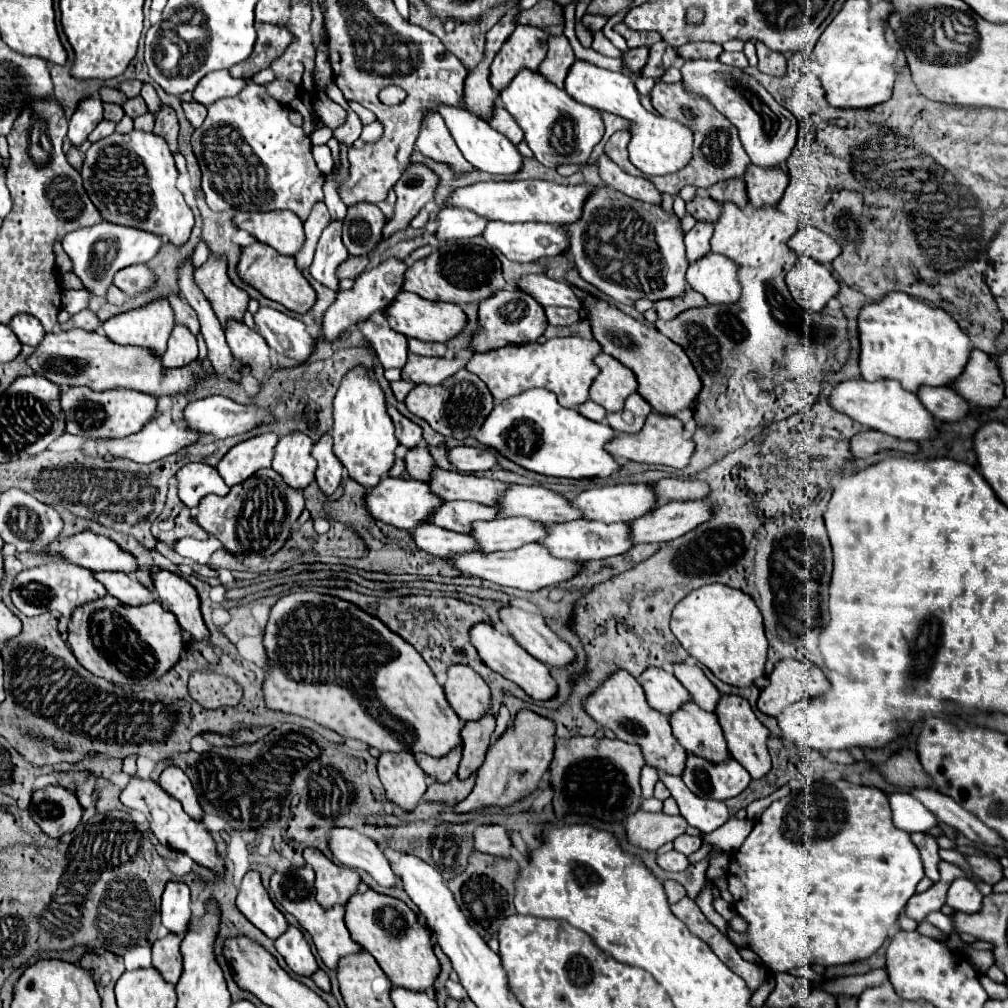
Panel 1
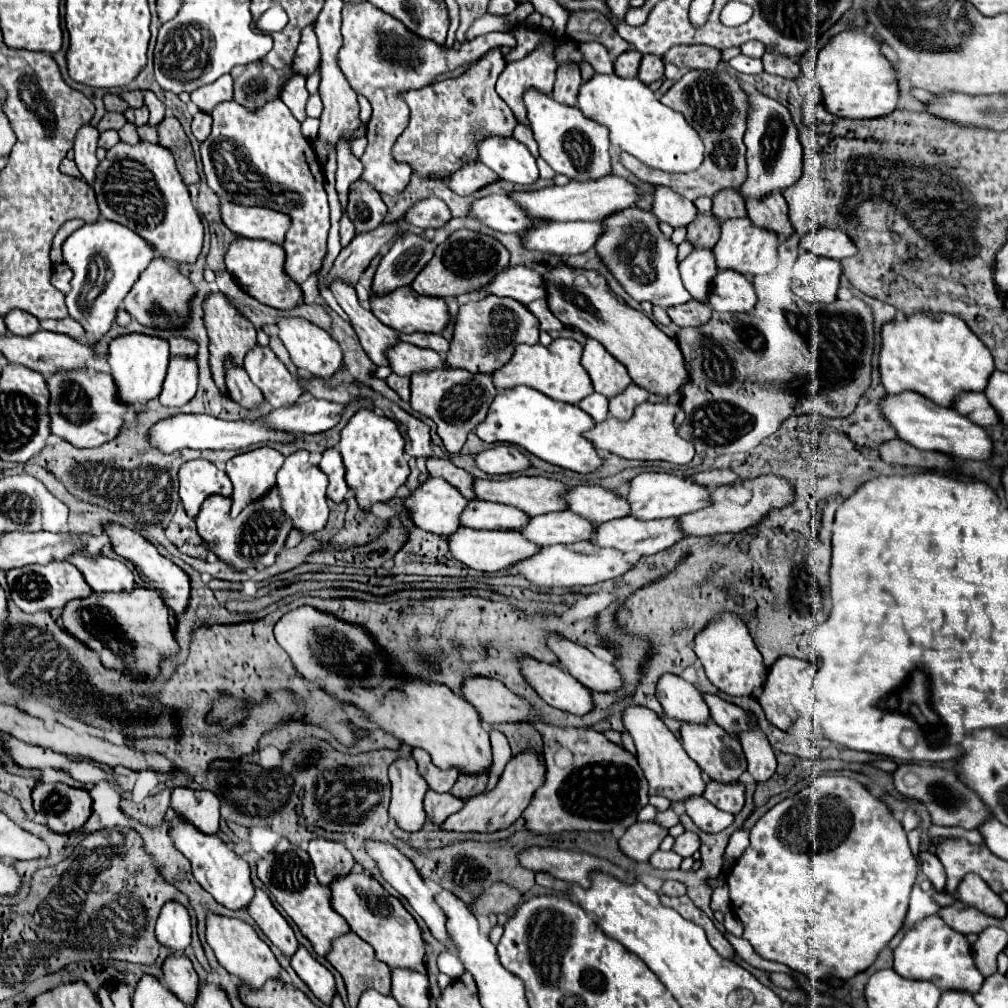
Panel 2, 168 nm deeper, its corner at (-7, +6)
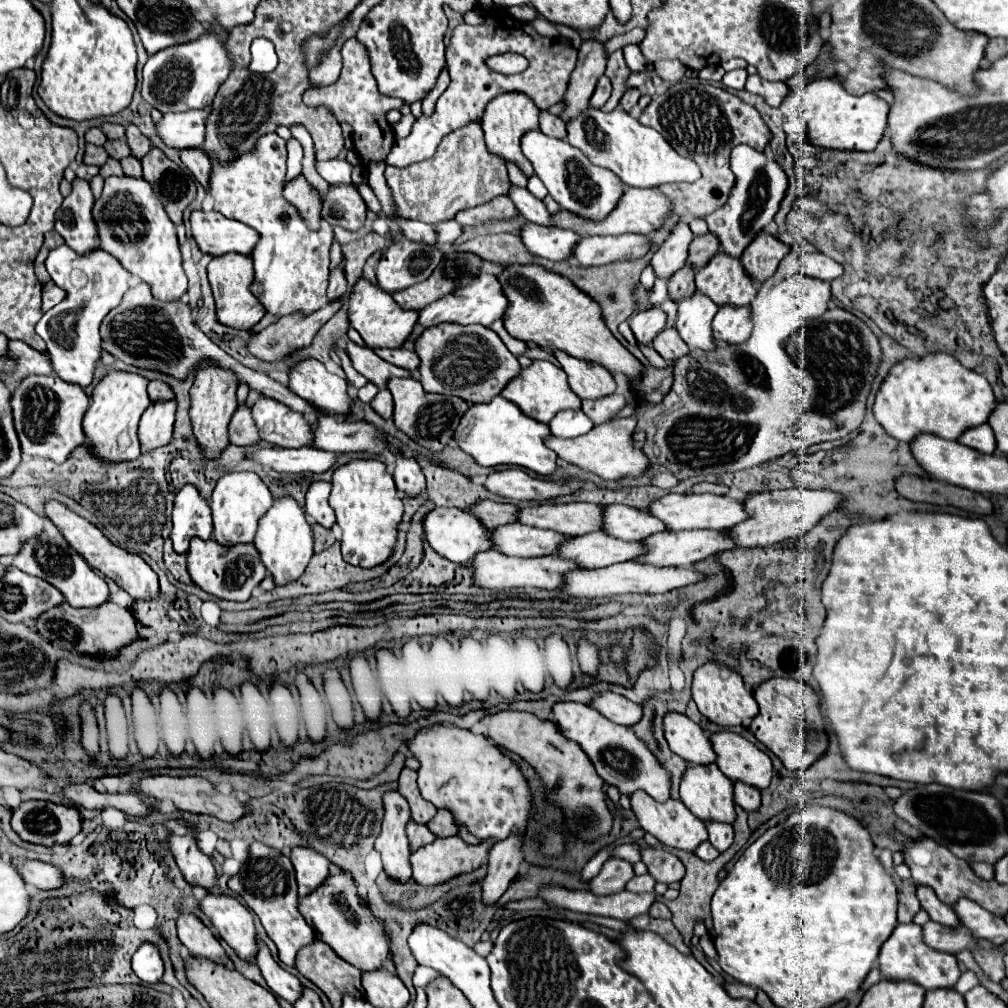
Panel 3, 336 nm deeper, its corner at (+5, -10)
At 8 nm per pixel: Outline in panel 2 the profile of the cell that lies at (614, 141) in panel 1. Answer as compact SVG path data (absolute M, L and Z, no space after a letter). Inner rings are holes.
M690 70L662 96L662 104L680 112L704 140L706 160L702 162L702 166L688 174L668 174L656 168L648 168L630 154L620 152L622 164L630 172L634 172L638 180L652 186L666 186L692 202L700 196L714 198L720 190L740 188L746 178L746 148L742 136L746 132L748 120L748 96L742 90L740 82L728 74L716 74L714 70Z

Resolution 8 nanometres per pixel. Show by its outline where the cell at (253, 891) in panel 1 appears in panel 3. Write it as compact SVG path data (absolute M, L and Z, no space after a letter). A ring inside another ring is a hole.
M260 938L256 940L256 944L258 944L258 952L256 952L254 962L256 962L258 968L262 970L262 976L264 976L266 984L268 984L268 988L270 988L276 996L280 996L280 998L284 998L284 1000L288 1000L288 1002L294 1004L294 1000L300 996L300 988L302 988L298 976L294 976L294 974L290 974L288 970L284 970L284 968L272 958L268 946L266 946Z

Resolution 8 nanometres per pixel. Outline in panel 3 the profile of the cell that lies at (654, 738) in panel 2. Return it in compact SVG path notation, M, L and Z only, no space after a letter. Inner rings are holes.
M636 790L630 796L630 804L632 804L632 812L636 814L640 826L646 832L654 834L662 844L668 844L668 846L674 846L674 848L682 848L682 850L694 852L696 850L696 844L700 844L700 840L706 840L708 838L708 832L706 832L706 826L702 824L702 820L698 816L694 816L688 808L684 808L684 802L682 800L668 798L666 802L656 802L644 790Z

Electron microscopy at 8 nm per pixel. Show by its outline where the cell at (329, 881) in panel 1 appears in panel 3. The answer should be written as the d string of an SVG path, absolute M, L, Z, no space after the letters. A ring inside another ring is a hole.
M292 848L290 860L296 870L300 898L314 892L328 878L328 858L320 856L318 852L312 852L312 848Z

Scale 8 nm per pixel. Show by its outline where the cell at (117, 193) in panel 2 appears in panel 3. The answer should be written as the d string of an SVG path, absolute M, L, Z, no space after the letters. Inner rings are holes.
M134 176L106 178L102 196L94 202L92 216L98 228L100 248L112 252L130 274L150 284L158 300L178 300L186 292L188 278L182 268L176 226L168 218L162 202L154 196L148 180Z

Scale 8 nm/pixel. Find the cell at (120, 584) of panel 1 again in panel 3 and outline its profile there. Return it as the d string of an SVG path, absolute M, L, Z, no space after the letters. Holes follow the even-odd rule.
M42 534L38 536L38 540L30 540L28 544L24 544L24 548L14 556L12 560L12 566L28 572L28 574L34 574L38 578L44 578L46 582L50 582L52 586L56 586L66 602L74 608L94 608L94 606L100 606L108 600L110 596L110 590L108 590L108 584L102 576L98 576L86 562L84 558L74 552L64 540L62 536L50 536L50 534ZM74 588L74 596L70 596L70 590Z

